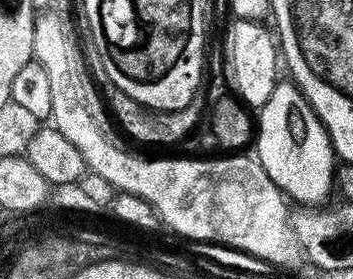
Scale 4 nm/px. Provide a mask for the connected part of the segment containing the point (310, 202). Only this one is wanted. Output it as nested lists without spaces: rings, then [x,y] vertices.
[[[280,80],[276,88],[272,88],[272,96],[268,96],[268,104],[260,107],[256,114],[256,157],[259,164],[268,172],[268,176],[279,186],[287,199],[294,198],[306,208],[314,208],[325,203],[330,189],[335,189],[336,155],[330,137],[316,112],[308,104],[308,100],[300,92],[300,88],[292,80]]]

